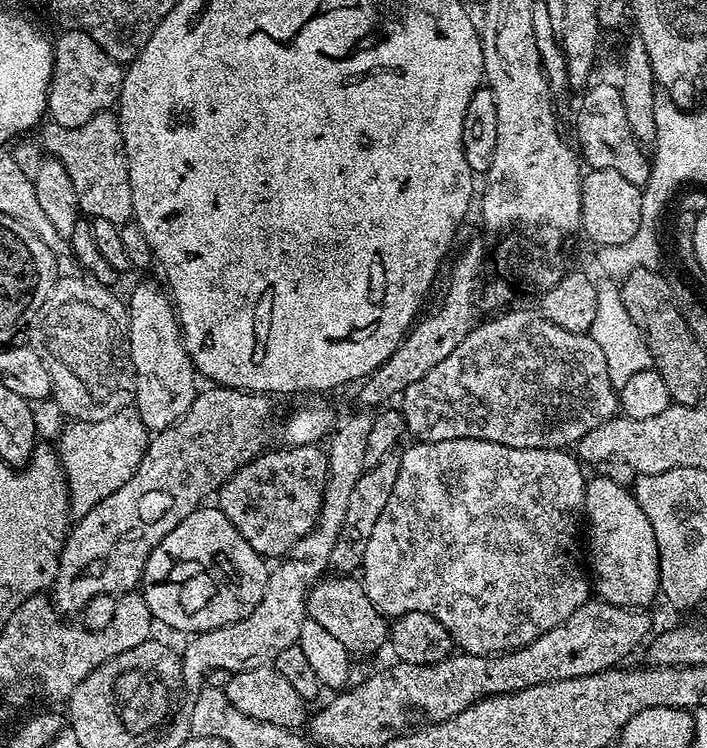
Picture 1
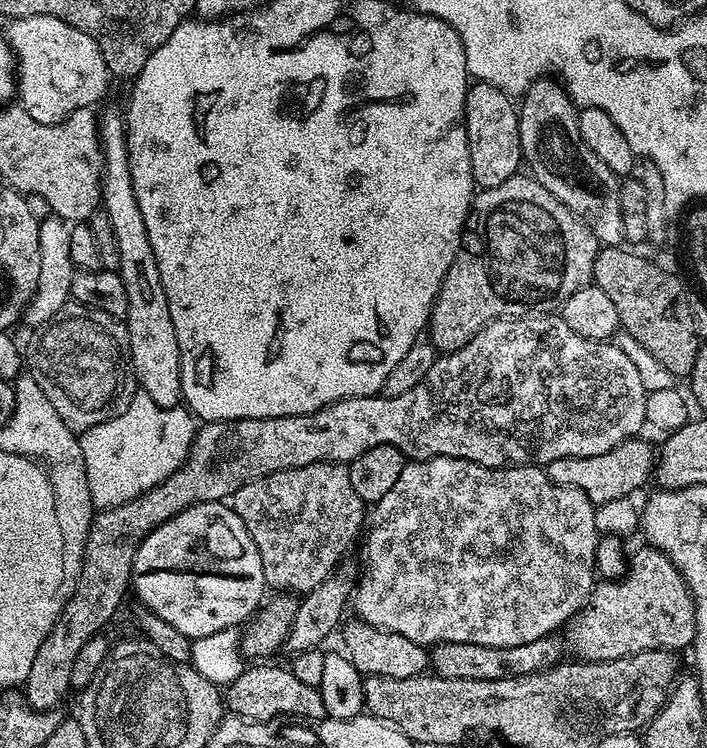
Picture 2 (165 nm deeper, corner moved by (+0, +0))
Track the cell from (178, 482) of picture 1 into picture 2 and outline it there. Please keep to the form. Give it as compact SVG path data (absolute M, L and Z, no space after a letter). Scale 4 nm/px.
M529 314L490 321L482 330L478 330L478 334L474 334L474 338L470 338L470 342L466 342L466 346L436 358L432 367L430 367L429 373L412 390L408 390L406 394L401 394L398 397L386 397L380 394L374 396L351 396L345 400L327 404L322 410L311 412L310 414L302 414L301 416L266 418L265 420L214 420L201 423L196 429L196 437L192 440L192 448L189 450L186 459L184 459L184 465L174 475L166 478L158 486L151 488L146 494L142 494L122 506L100 510L93 515L92 525L82 549L80 578L76 581L76 588L72 592L70 599L68 599L68 604L65 606L63 614L58 618L58 622L54 622L50 634L42 642L42 646L38 646L38 654L34 654L34 666L30 666L28 679L22 685L22 692L26 697L26 702L33 710L56 710L61 707L59 704L63 702L64 695L70 692L72 688L70 669L74 667L74 657L78 655L78 650L82 650L82 646L86 646L86 642L90 642L90 638L99 636L105 631L104 623L119 610L120 603L124 600L124 595L127 592L129 595L132 582L132 563L136 557L138 546L157 526L164 524L170 518L174 518L178 513L190 506L227 501L243 484L248 484L251 480L257 480L282 470L290 470L298 466L310 466L311 464L347 465L354 458L358 458L358 454L366 454L366 450L374 450L374 446L382 446L383 444L394 445L409 461L433 460L436 456L449 456L450 458L462 458L470 462L478 462L487 468L506 468L514 464L531 463L537 466L546 466L558 458L606 454L624 440L631 440L643 433L640 431L646 428L646 400L648 393L642 386L642 378L638 374L636 367L634 367L634 362L630 362L630 358L626 358L626 354L622 354L622 350L618 350L615 342L582 338L582 334L574 334L574 330L570 330L570 326L566 326L566 322L559 314Z

